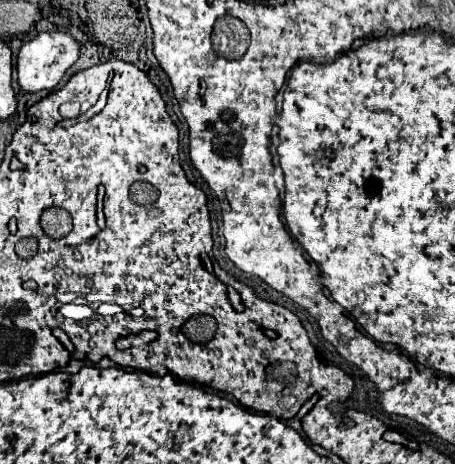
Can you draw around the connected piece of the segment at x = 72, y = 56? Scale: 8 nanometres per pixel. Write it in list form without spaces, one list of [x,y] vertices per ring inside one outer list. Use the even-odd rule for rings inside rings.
[[[62,30],[40,32],[36,38],[28,40],[18,52],[16,70],[18,70],[20,88],[28,94],[36,94],[42,90],[54,90],[58,82],[62,80],[64,72],[78,60],[78,56],[80,56],[80,46],[68,32],[62,32]]]

